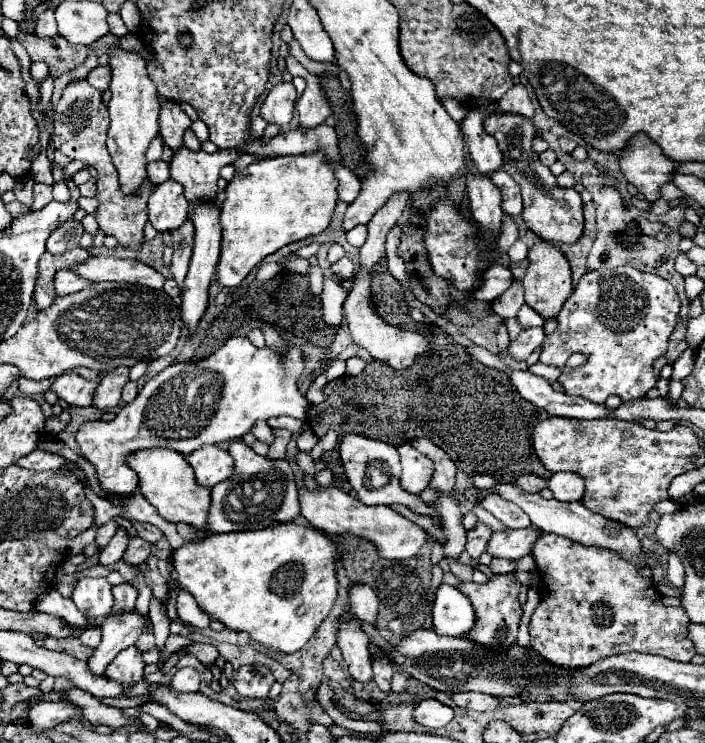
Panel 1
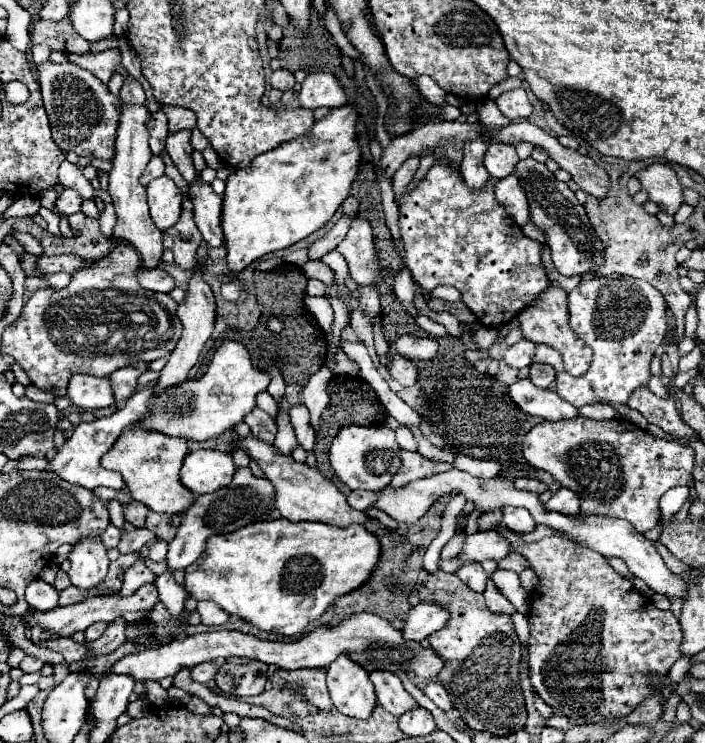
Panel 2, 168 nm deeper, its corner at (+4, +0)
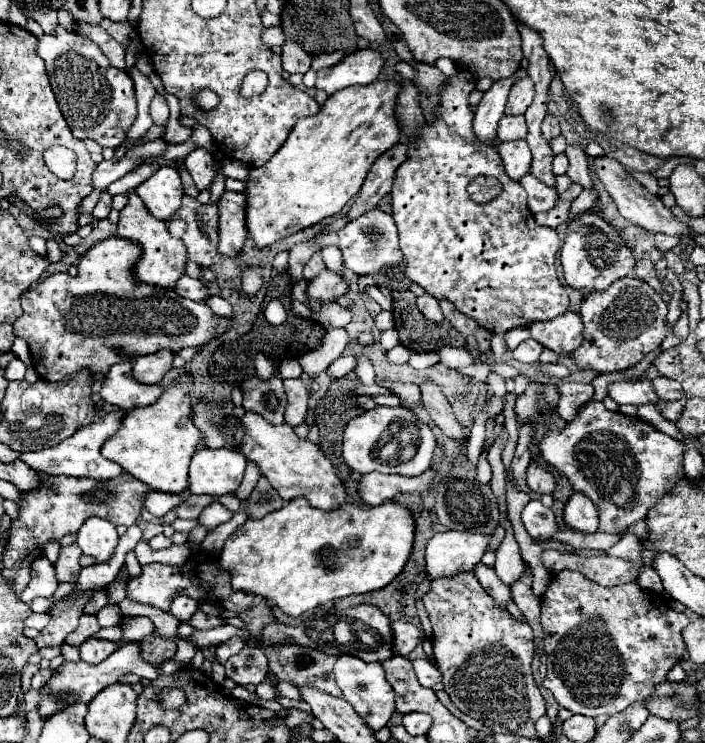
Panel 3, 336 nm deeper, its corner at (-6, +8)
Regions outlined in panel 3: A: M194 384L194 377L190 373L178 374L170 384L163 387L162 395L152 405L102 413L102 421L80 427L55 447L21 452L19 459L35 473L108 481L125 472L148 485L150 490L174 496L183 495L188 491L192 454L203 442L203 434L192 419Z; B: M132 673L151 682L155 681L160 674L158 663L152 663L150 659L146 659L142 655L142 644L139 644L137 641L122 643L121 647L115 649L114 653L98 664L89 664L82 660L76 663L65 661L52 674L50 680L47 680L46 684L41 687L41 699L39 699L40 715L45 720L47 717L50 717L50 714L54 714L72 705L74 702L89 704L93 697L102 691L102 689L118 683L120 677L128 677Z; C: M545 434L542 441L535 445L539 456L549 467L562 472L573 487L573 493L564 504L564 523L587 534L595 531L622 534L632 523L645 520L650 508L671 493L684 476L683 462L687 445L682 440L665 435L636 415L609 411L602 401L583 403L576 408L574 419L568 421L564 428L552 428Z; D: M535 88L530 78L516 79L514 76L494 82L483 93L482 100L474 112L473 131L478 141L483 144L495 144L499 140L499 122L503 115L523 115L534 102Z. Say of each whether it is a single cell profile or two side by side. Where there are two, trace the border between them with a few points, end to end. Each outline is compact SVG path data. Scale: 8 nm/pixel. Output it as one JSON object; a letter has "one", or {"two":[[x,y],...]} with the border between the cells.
{"A":{"two":[[127,411],[121,426],[100,448],[101,453],[109,461],[116,462],[124,471]]},"B":"one","C":{"two":[[573,491],[581,491],[596,508],[598,513],[598,530]]},"D":{"two":[[517,80],[510,86],[507,94],[504,105],[505,113]]}}

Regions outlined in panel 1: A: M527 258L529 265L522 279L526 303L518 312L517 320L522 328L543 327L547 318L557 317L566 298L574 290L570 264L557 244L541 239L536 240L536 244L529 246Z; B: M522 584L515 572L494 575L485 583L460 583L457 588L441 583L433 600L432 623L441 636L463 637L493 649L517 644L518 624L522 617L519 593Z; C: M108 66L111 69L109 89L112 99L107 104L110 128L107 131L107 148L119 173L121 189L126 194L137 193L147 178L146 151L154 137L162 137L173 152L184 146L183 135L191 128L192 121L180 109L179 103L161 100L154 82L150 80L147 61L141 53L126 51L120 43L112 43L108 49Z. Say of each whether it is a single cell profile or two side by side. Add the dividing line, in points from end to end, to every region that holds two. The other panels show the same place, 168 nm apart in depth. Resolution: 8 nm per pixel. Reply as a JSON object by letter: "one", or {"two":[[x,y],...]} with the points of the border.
{"A":{"two":[[525,304],[531,306],[544,320]]},"B":{"two":[[456,588],[471,602],[474,612],[475,622],[464,635]]},"C":{"two":[[160,99],[158,110],[159,135]]}}

